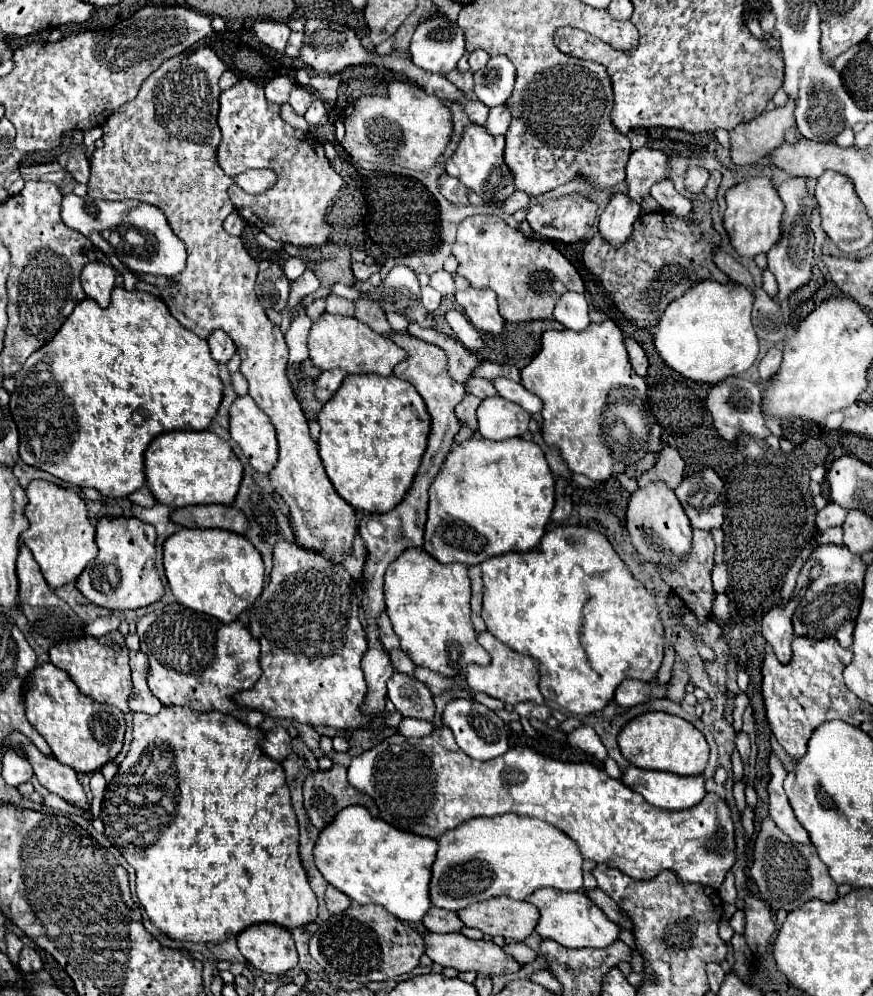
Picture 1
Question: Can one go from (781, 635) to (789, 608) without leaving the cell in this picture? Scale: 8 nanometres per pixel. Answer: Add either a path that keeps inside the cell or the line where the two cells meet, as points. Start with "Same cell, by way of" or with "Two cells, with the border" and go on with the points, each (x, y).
Same cell, by way of (780, 621)

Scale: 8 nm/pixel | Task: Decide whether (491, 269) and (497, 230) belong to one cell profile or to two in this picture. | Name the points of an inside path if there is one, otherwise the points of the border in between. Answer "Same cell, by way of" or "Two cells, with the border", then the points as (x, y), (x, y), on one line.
Same cell, by way of (493, 250)

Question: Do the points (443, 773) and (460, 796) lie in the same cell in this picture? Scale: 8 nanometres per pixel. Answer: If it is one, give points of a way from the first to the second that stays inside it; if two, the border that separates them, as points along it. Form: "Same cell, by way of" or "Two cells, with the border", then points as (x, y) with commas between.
Same cell, by way of (459, 783)

